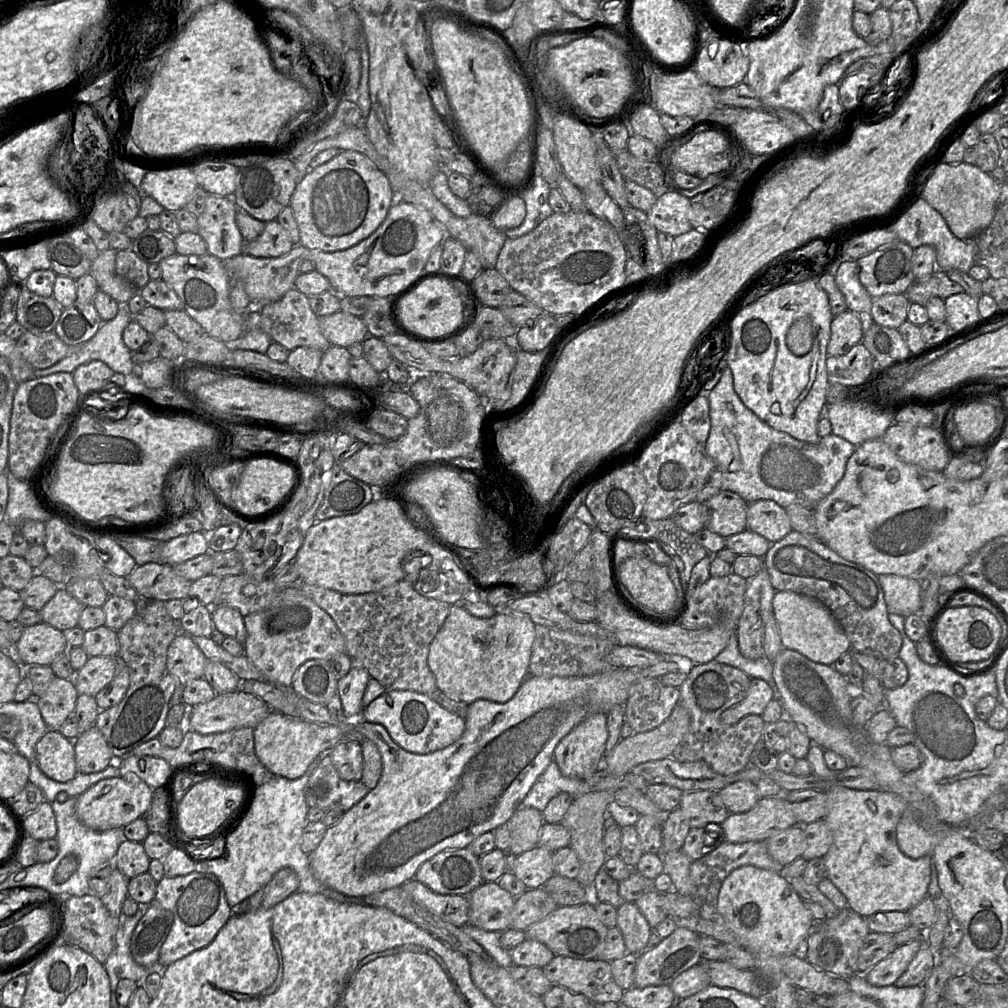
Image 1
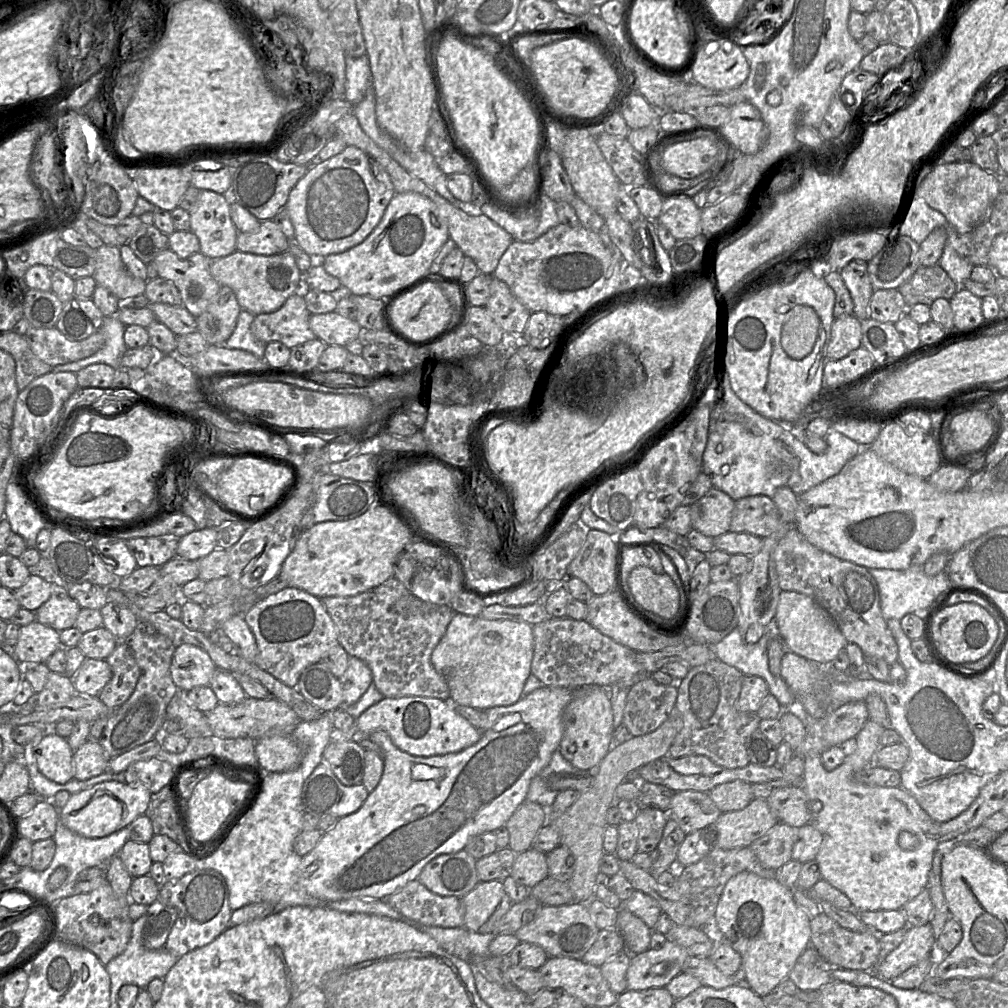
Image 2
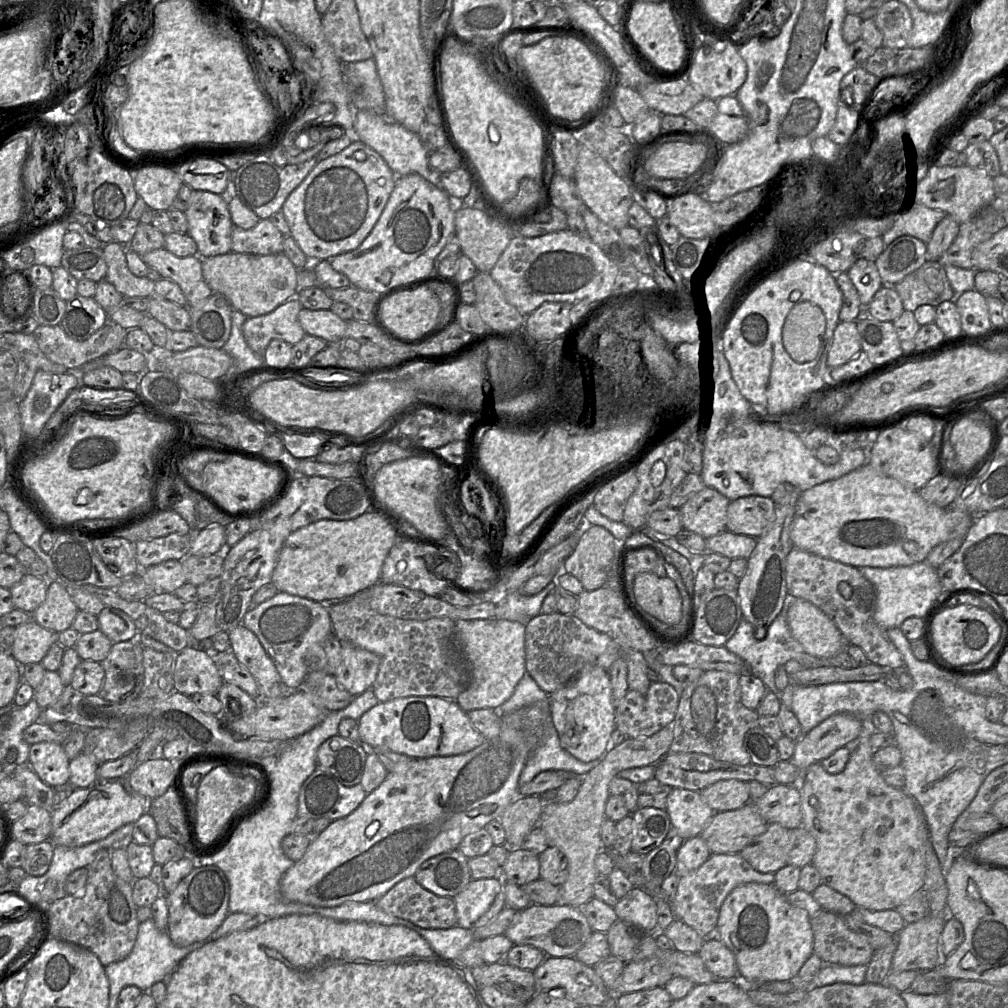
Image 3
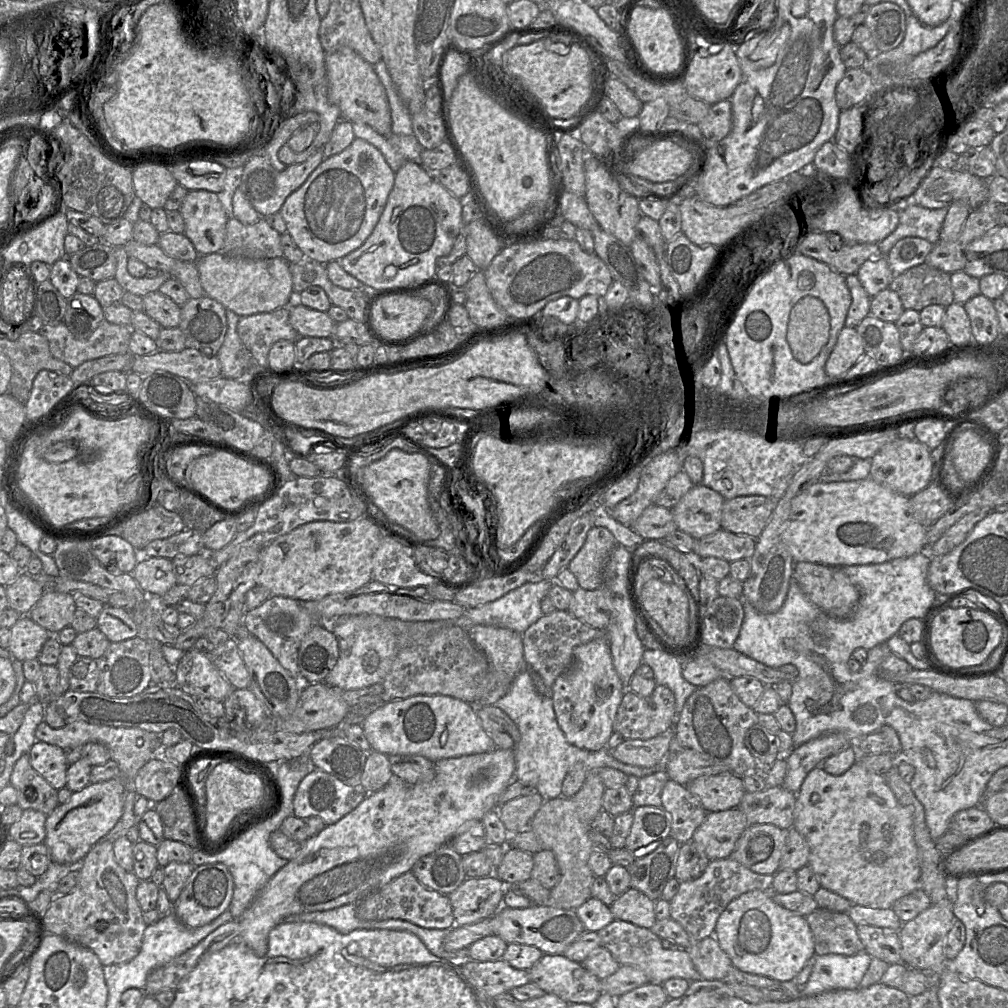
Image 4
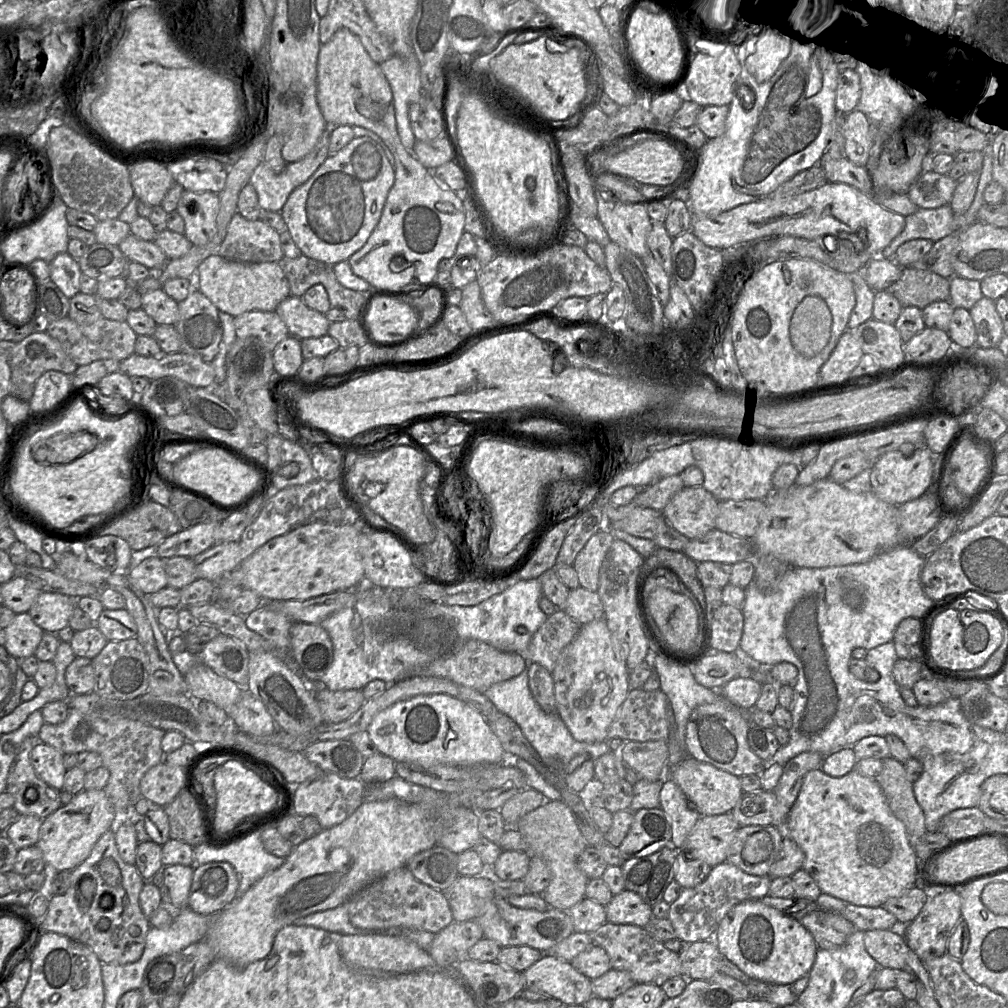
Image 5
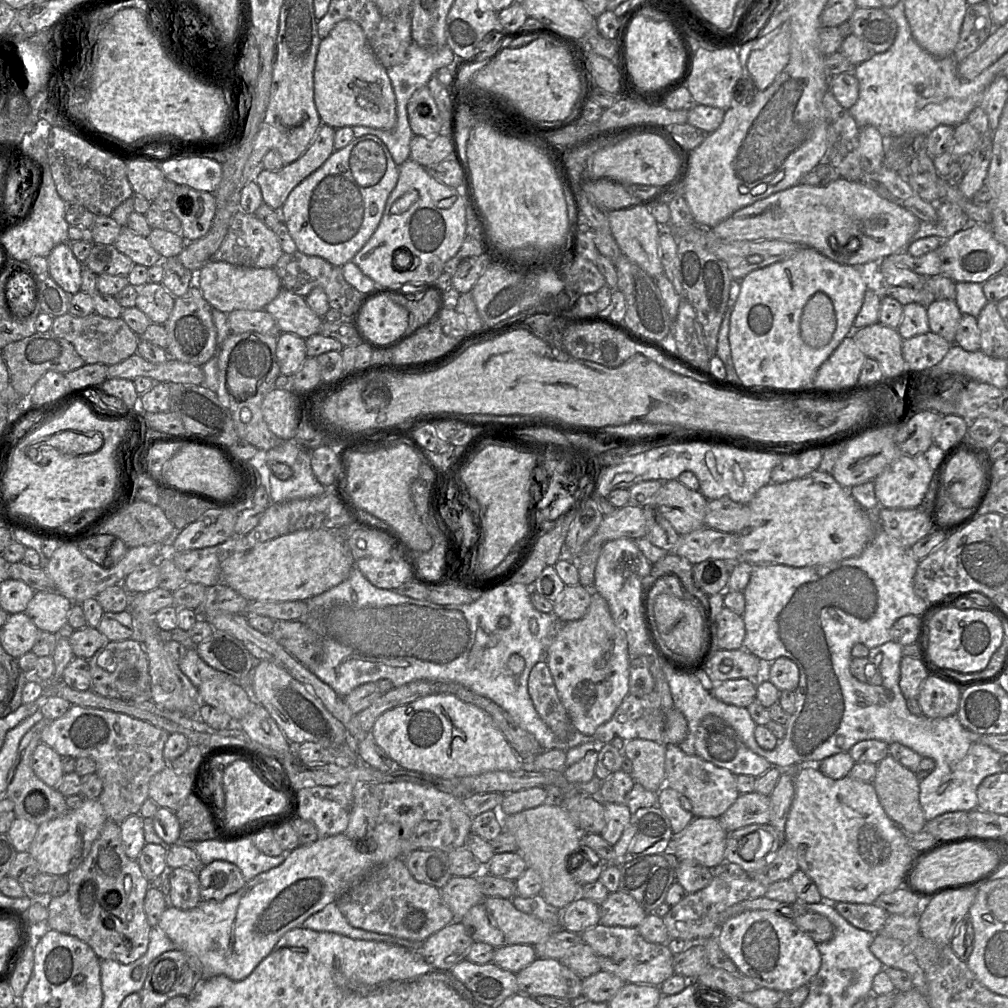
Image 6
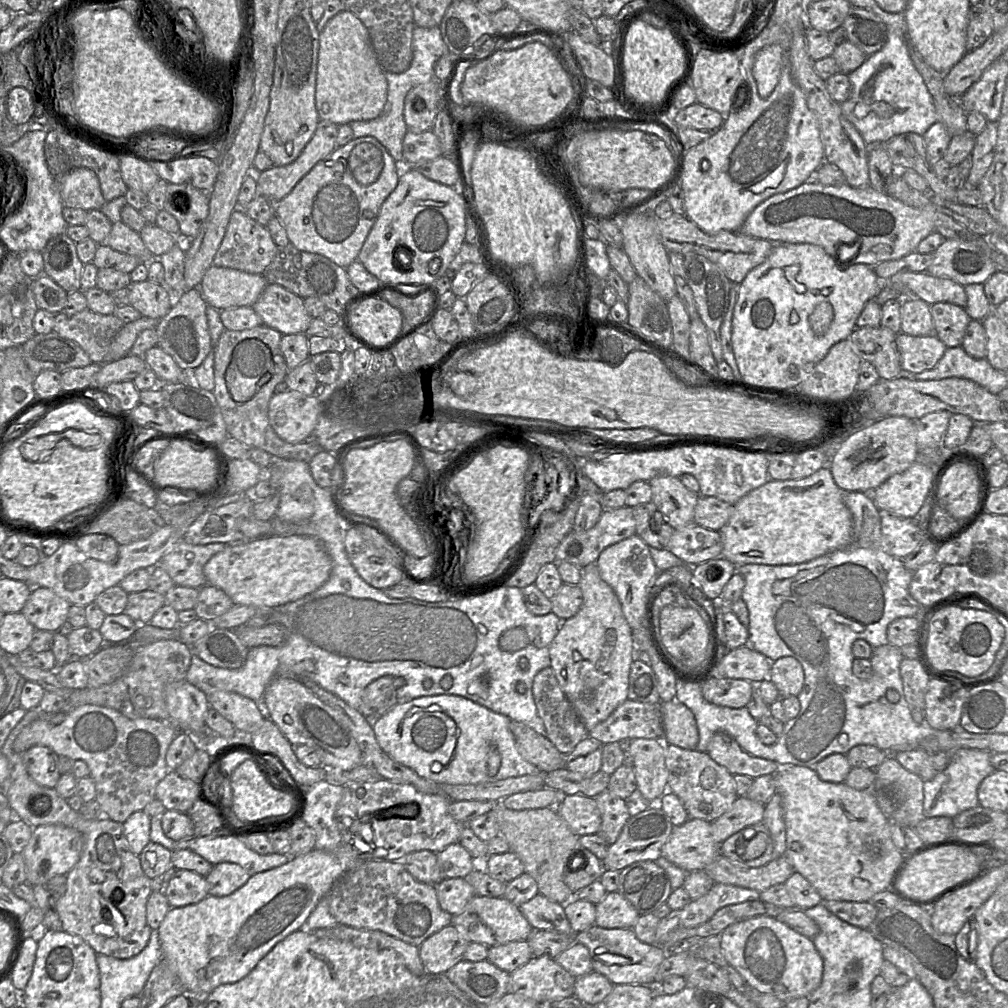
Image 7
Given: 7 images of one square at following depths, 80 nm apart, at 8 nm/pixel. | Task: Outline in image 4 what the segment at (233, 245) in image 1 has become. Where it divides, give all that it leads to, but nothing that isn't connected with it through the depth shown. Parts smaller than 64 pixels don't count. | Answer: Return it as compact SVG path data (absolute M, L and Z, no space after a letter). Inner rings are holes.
M189 190L179 211L185 222L184 234L199 255L222 252L229 213L217 193Z

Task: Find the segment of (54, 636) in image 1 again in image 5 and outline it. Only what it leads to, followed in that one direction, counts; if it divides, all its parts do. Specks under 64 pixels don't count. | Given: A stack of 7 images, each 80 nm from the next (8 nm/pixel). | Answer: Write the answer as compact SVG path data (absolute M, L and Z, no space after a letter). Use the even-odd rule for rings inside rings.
M27 612L16 614L4 630L6 641L3 646L16 659L34 655L44 634Z

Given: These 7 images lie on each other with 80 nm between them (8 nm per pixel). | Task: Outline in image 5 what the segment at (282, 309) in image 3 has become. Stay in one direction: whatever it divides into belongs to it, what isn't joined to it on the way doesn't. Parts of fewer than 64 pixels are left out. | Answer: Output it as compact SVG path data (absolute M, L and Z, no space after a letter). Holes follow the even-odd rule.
M248 311L234 317L238 338L256 337L273 352L290 333L284 321L275 311Z

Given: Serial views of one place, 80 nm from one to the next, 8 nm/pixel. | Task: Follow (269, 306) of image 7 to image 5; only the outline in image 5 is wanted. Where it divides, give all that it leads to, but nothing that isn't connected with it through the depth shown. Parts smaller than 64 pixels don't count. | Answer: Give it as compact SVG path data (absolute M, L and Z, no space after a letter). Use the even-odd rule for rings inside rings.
M288 296L279 303L275 312L284 321L290 335L298 339L328 334L330 321L325 314L309 308L301 297Z

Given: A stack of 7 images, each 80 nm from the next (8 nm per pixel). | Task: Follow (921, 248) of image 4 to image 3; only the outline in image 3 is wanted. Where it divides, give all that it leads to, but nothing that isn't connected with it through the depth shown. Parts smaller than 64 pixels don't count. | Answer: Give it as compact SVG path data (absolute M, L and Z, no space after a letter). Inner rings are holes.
M913 236L894 239L874 261L883 285L894 286L920 268L927 261L926 249L926 243Z

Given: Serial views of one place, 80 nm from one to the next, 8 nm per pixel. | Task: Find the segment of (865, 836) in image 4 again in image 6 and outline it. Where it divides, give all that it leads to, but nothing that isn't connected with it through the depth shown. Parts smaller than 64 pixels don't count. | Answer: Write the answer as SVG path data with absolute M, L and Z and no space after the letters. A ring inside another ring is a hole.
M816 765L796 766L794 773L795 794L785 826L784 843L795 851L799 865L810 877L823 901L874 904L881 894L893 892L901 887L903 874L914 850L908 844L905 832L893 822L876 794L873 783L846 776L832 779L825 776Z

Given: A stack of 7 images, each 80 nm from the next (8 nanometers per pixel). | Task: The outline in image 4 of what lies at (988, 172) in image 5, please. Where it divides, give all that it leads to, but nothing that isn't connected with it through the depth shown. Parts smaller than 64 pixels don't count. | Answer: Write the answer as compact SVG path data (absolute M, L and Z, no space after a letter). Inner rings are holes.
M910 202L906 208L898 211L899 221L895 230L877 244L880 255L886 256L904 237L919 237L936 244L947 212L948 208L928 209Z

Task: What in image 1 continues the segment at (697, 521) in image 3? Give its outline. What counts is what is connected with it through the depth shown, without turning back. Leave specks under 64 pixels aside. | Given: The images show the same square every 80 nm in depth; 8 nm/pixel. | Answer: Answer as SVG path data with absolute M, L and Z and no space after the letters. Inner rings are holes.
M721 490L702 503L705 528L724 538L745 529L748 503L737 493Z

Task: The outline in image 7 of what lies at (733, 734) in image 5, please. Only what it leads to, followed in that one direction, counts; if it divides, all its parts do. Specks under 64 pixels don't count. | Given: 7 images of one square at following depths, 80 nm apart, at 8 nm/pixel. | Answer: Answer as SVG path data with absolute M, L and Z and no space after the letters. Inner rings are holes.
M717 732L711 737L706 752L732 775L747 775L754 779L768 774L775 775L781 768L774 761L747 753L733 737L724 732Z

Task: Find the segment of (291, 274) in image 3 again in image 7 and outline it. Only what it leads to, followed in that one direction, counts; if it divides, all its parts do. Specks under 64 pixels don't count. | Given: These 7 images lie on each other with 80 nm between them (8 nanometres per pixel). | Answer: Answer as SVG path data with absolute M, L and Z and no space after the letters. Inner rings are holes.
M212 265L205 272L199 290L207 305L223 310L241 306L252 307L267 284L264 274Z

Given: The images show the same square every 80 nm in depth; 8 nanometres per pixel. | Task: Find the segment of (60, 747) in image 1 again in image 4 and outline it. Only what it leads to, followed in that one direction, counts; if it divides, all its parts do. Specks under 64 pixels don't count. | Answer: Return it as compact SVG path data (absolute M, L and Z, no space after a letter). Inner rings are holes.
M36 741L28 755L33 769L53 788L58 791L66 787L66 774L69 765L62 748Z

